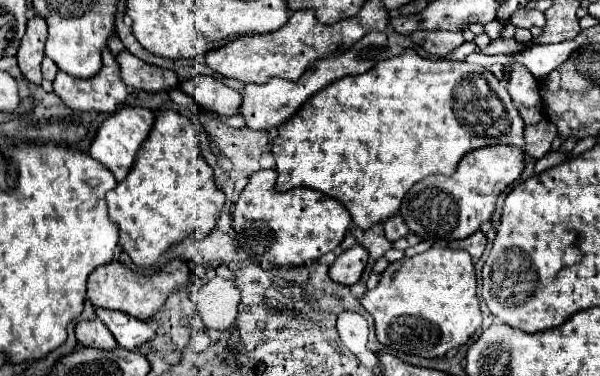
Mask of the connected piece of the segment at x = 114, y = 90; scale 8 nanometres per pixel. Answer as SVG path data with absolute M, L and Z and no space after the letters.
M109 48L103 50L103 66L101 70L97 72L97 76L91 76L91 78L85 78L85 80L79 80L75 76L69 76L65 72L59 72L57 78L53 80L53 92L73 110L95 110L95 112L105 112L105 114L111 114L117 110L117 106L121 102L125 102L125 98L129 96L127 92L127 86L123 84L123 80L119 78L119 66L115 62L115 56L109 52Z

